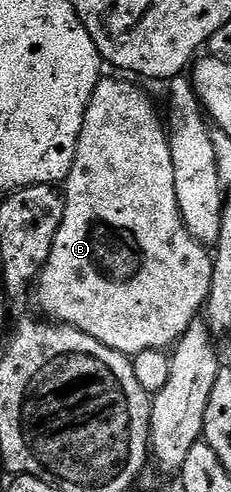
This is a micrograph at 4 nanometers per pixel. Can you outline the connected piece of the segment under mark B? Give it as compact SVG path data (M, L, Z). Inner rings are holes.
M100 77L97 88L89 100L89 108L85 112L85 124L81 128L81 136L77 144L77 152L73 160L73 168L65 183L65 216L61 220L61 228L53 240L53 252L49 252L49 260L43 266L37 279L39 286L39 306L48 319L59 324L75 326L81 332L93 336L101 344L113 348L117 352L134 356L147 349L166 351L174 347L183 333L204 313L209 284L213 284L215 264L208 247L202 246L185 228L185 220L181 216L181 208L177 204L177 184L173 180L173 160L171 159L171 140L165 129L165 122L159 119L151 98L139 86L131 82L122 82L119 78Z

